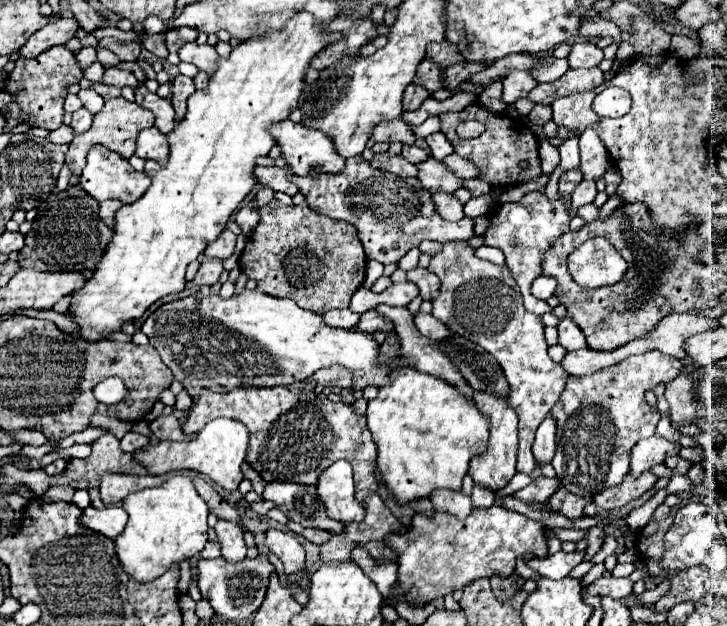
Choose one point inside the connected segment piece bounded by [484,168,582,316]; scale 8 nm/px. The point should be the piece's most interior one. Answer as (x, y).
(535, 222)

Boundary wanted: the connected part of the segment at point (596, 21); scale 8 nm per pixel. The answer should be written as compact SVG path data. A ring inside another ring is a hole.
M600 16L586 18L580 22L578 36L582 38L602 38L602 36L612 36L614 42L620 42L620 28L616 24L610 24L608 20L600 20Z

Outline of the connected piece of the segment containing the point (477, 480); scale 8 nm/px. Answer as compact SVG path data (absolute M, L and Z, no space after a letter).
M476 392L474 394L474 402L480 408L480 412L490 420L490 440L488 440L488 448L484 456L478 456L470 462L470 476L474 480L474 484L488 488L492 492L502 490L512 476L516 474L516 452L518 452L518 416L512 408L506 406L506 398L498 398L486 392Z

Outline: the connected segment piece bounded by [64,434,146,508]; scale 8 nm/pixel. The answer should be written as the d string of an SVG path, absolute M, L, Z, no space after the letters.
M106 434L106 436L98 438L92 444L92 454L88 458L84 458L84 460L78 460L78 458L68 460L64 474L70 480L86 478L88 480L88 492L90 492L90 498L92 498L92 506L102 508L104 502L102 502L102 498L96 498L96 494L98 494L100 478L106 472L108 474L118 472L118 474L144 476L146 468L136 464L132 454L124 454L120 450L120 442L118 442L118 438L114 434Z

